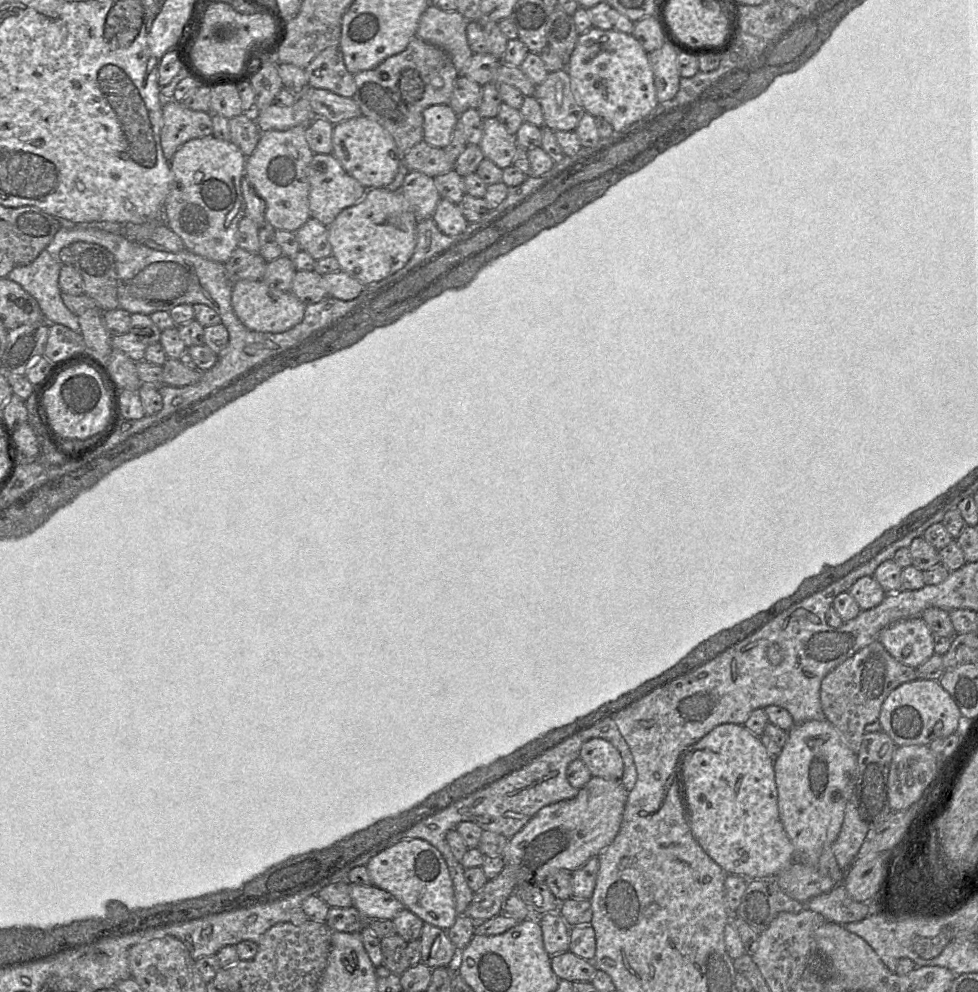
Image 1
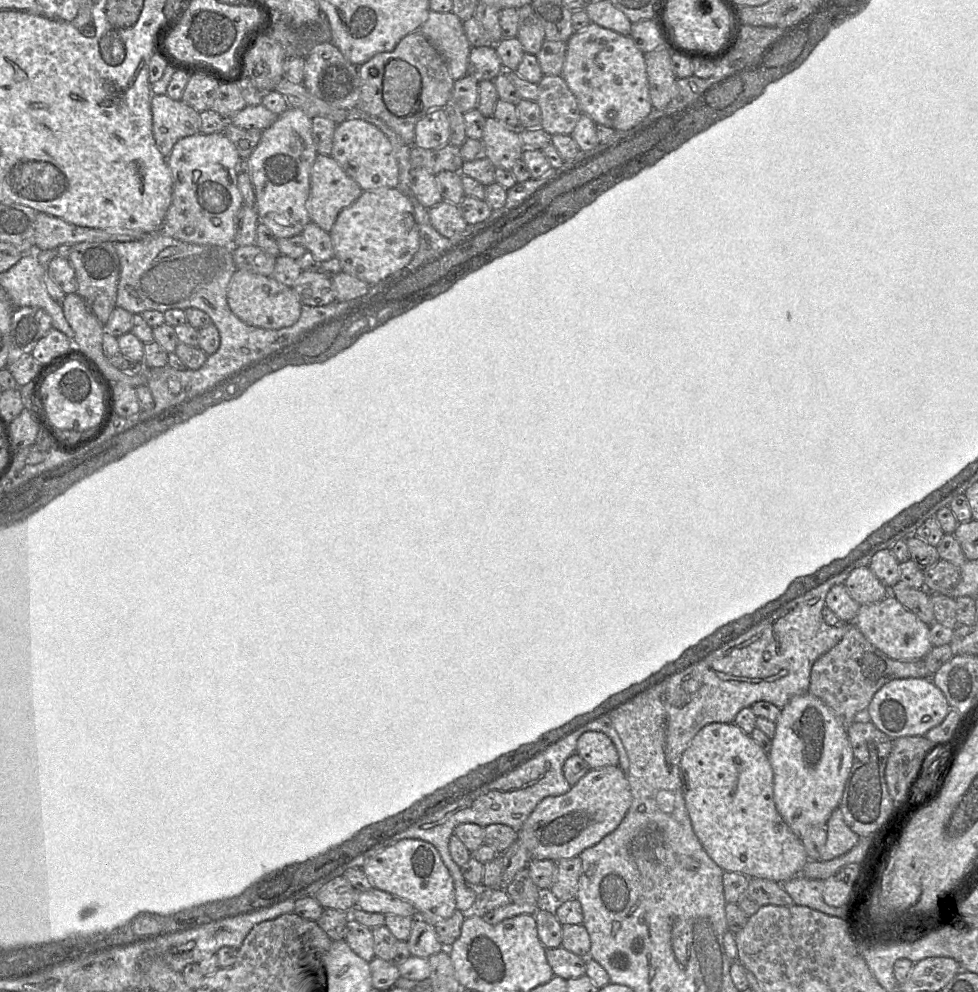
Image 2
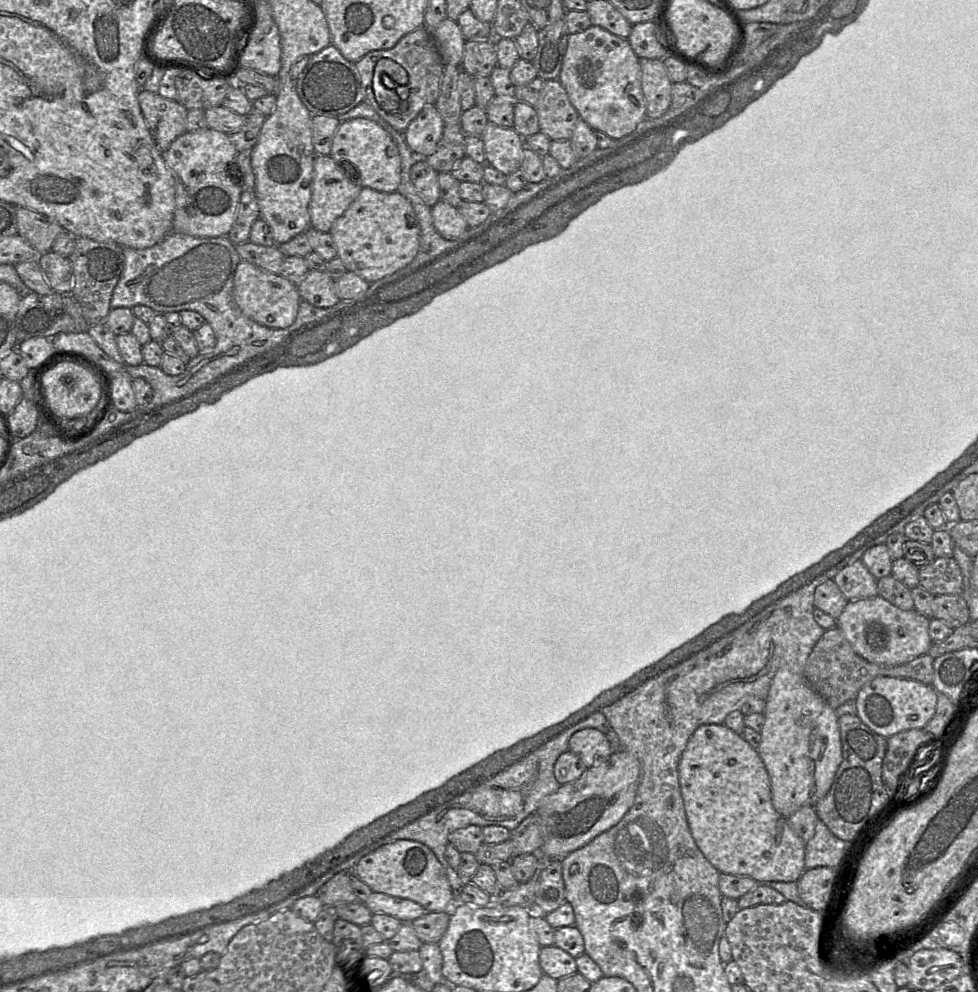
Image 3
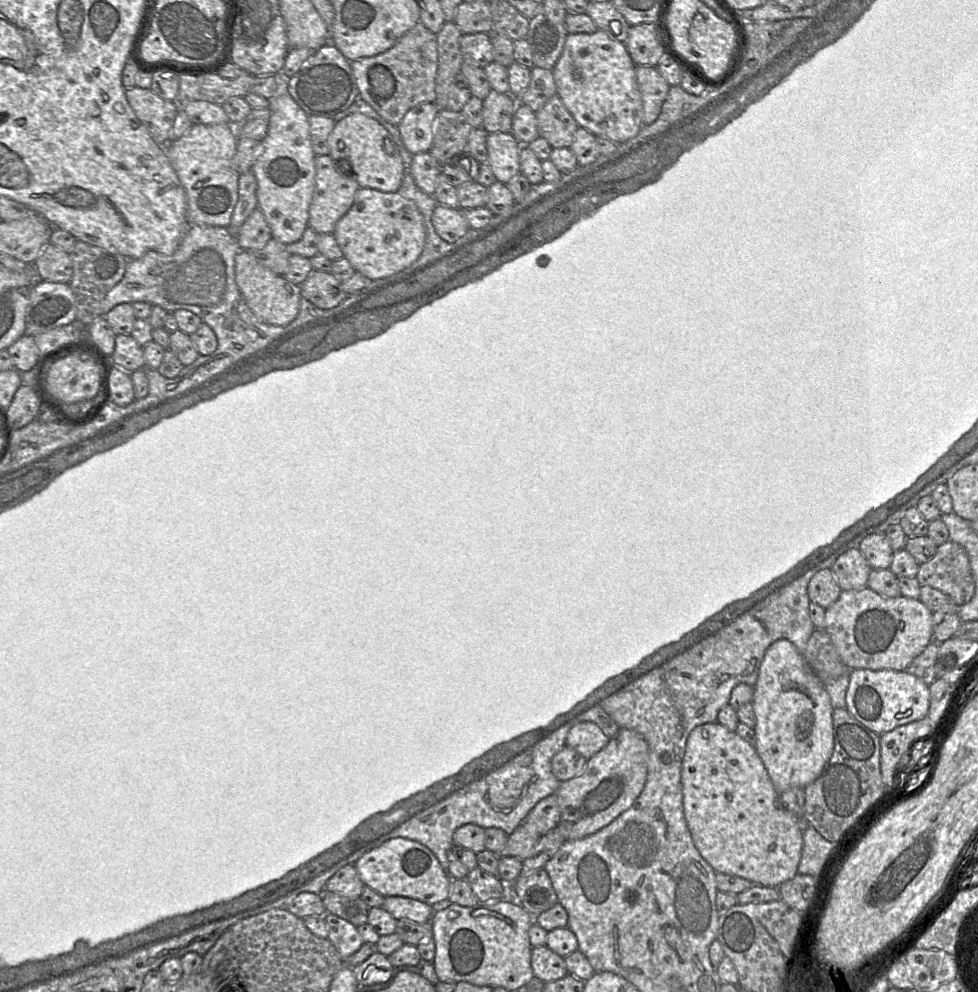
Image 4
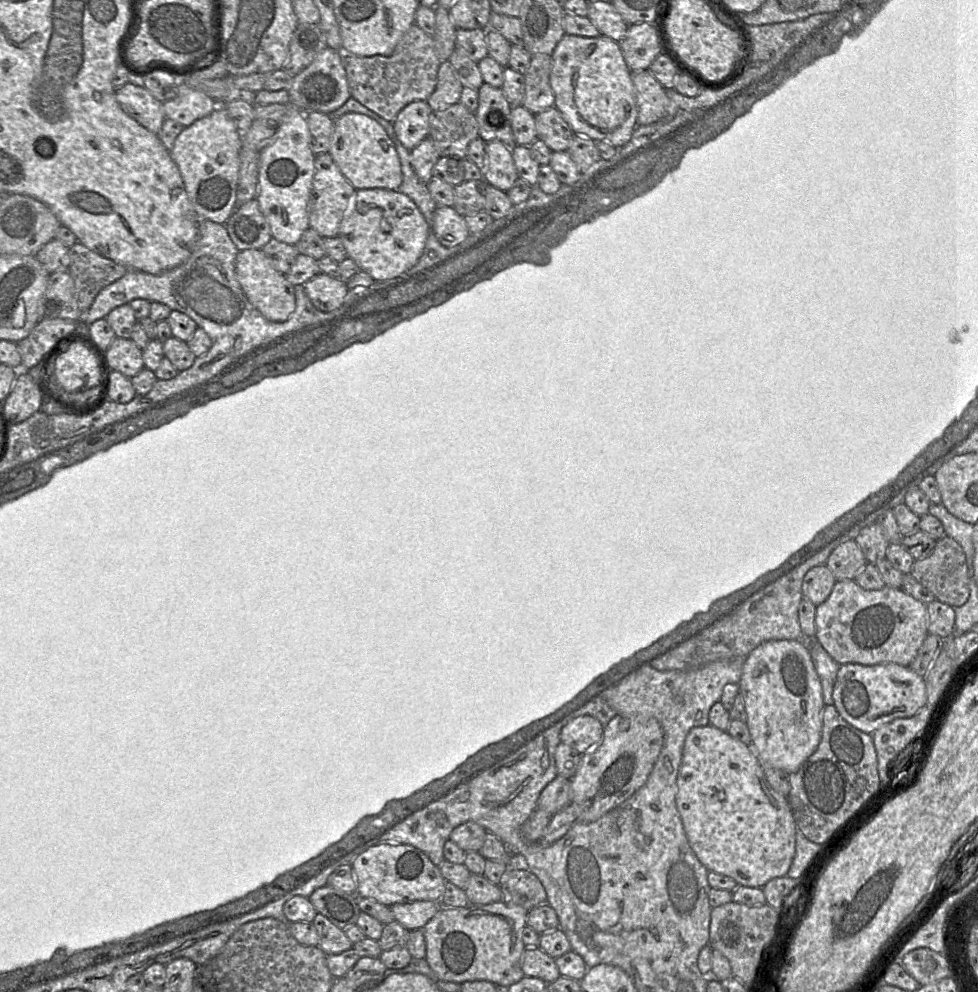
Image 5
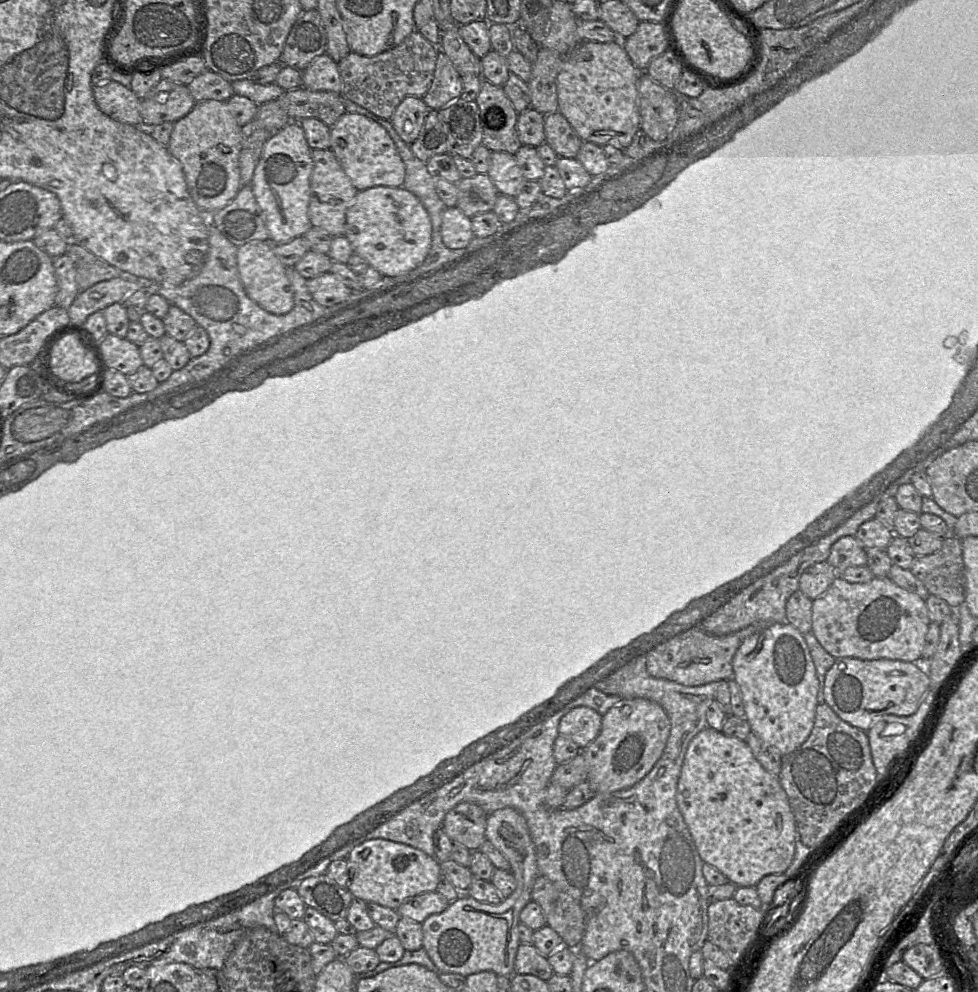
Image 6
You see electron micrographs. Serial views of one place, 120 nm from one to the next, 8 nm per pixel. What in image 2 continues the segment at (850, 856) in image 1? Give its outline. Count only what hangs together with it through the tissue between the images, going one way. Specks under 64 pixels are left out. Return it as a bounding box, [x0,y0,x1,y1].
[819,807,859,861]

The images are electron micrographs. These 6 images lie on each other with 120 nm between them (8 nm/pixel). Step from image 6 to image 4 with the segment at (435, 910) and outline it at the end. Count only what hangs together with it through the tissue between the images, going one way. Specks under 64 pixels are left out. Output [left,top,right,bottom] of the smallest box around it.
[382,897,433,923]

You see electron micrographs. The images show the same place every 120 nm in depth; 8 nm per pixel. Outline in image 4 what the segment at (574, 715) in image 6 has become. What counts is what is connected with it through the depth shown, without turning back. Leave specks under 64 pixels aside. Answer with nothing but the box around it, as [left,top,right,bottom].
[566,721,609,759]

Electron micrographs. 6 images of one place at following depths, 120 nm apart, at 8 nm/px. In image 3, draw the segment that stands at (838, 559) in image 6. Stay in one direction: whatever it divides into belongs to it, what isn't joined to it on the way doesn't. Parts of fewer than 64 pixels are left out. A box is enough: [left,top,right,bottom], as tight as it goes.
[833,560,878,601]

